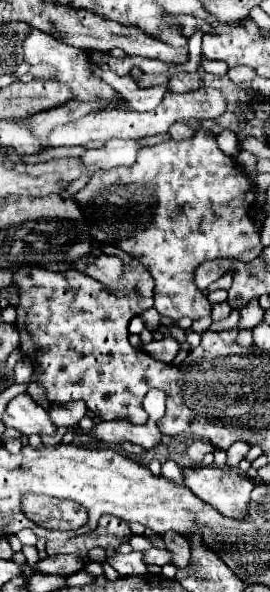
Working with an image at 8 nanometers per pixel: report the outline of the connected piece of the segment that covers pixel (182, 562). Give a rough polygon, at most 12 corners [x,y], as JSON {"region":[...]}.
{"region":[[165,534],[165,548],[177,568],[191,566],[191,548],[183,536]]}

